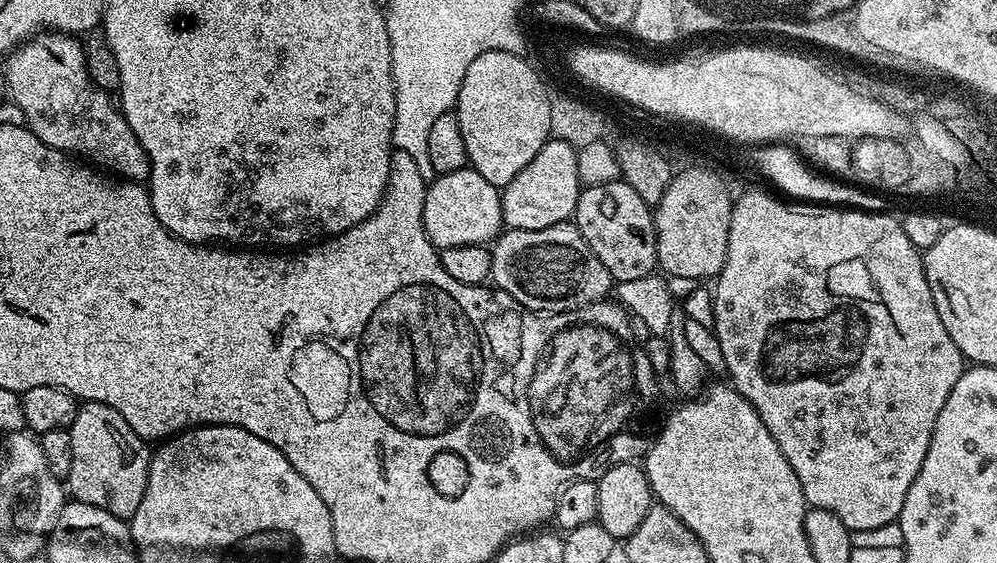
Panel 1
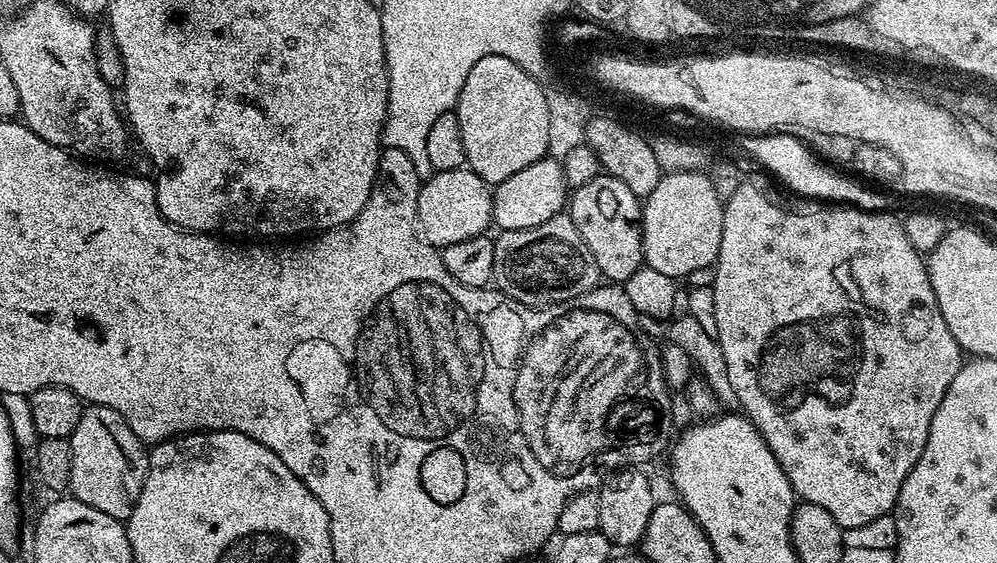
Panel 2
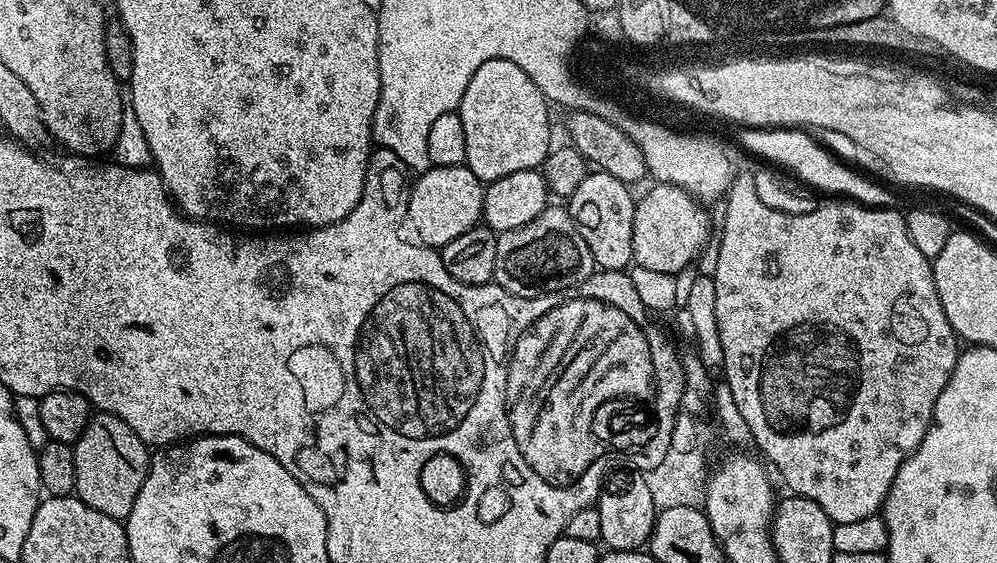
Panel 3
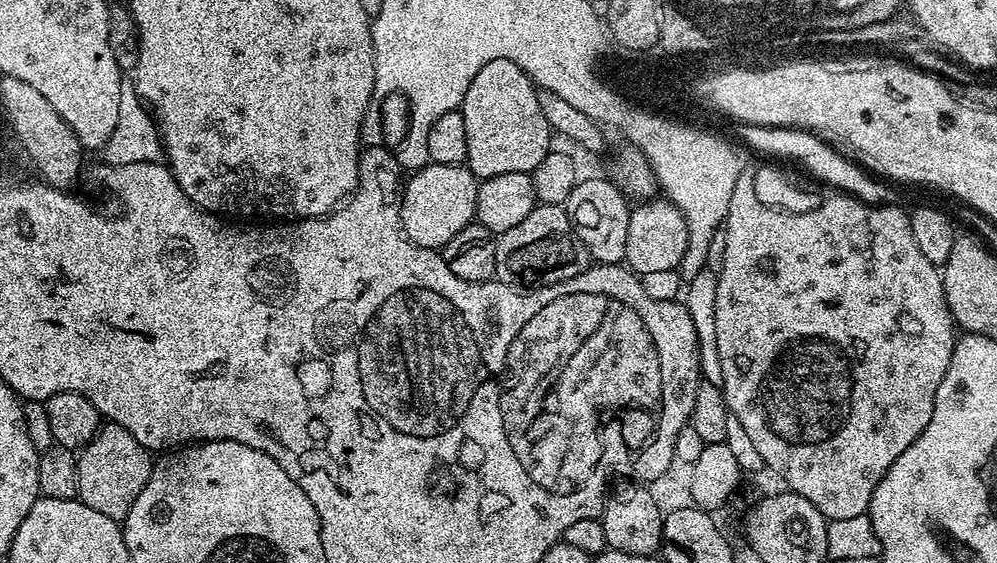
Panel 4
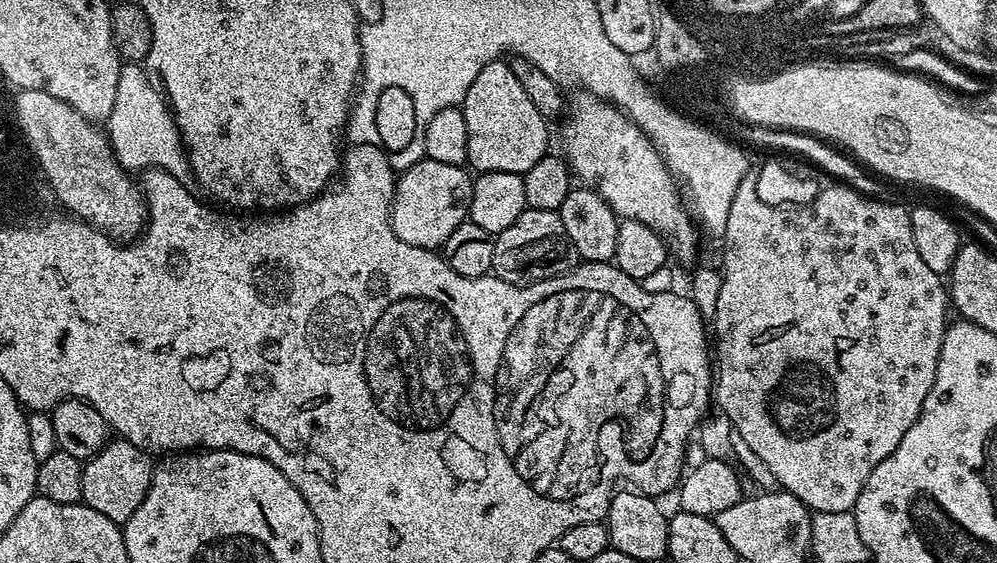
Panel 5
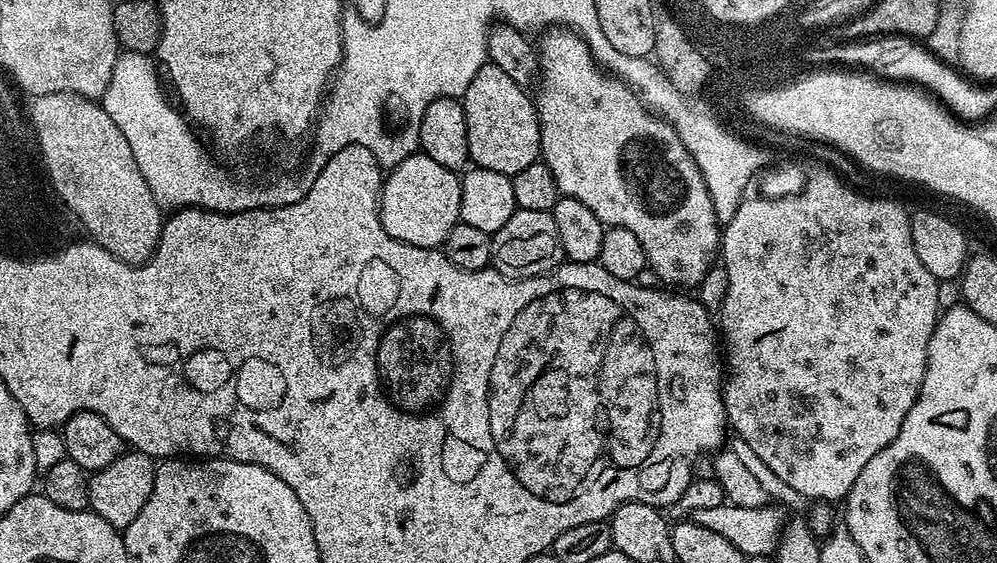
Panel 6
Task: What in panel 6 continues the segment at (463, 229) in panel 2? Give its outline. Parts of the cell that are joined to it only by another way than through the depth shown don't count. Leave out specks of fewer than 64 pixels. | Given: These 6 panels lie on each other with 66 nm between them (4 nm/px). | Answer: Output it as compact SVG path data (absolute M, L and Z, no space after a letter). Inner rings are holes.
M419 150L410 158L398 162L398 166L390 169L385 176L388 177L382 180L378 207L380 224L386 230L386 234L410 246L439 249L450 234L450 230L454 230L454 226L460 223L460 195L462 194L460 176L453 169L441 166L439 162L434 162L434 158L424 155Z

